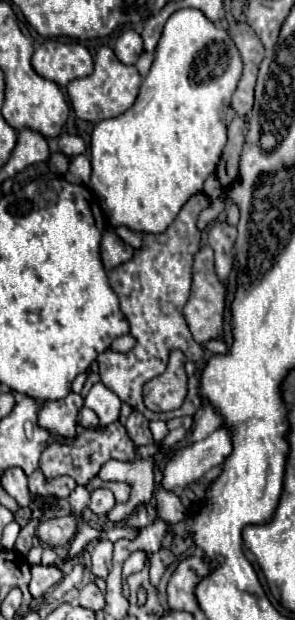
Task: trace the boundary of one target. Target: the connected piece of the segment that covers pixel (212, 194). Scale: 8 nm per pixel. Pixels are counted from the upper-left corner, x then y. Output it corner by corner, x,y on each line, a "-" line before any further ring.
210,175
210,177
206,179
206,183
204,183
204,193
206,193
210,199
216,199
216,197
220,195
220,191
222,191
222,185
220,185
218,177
216,177
216,175

